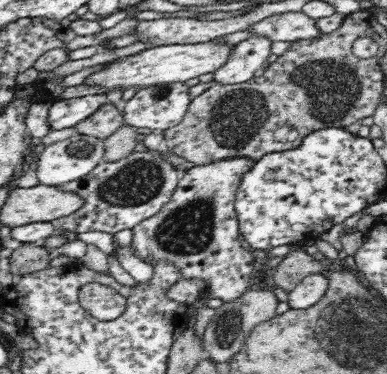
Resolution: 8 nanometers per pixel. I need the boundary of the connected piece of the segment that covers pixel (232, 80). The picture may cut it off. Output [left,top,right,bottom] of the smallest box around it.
[214,37,271,85]

